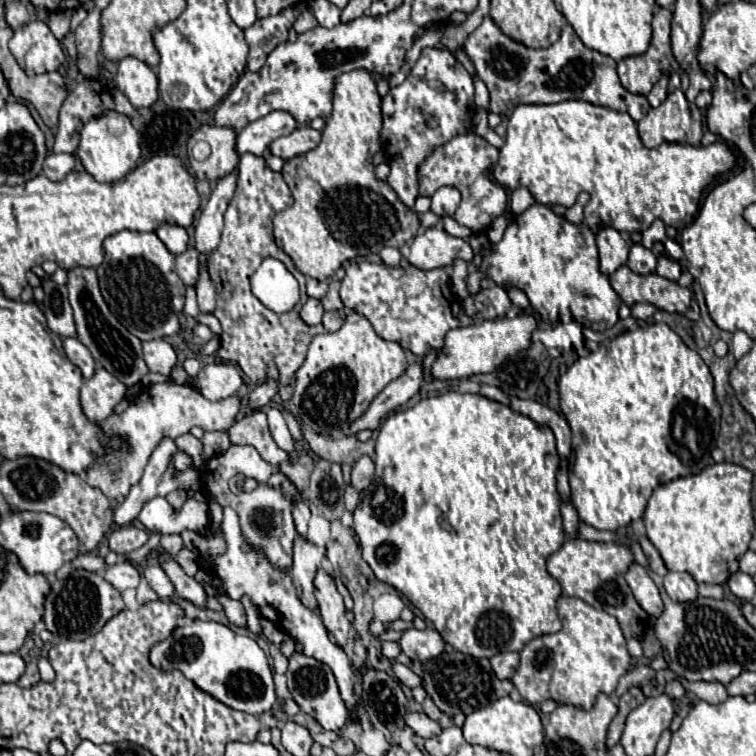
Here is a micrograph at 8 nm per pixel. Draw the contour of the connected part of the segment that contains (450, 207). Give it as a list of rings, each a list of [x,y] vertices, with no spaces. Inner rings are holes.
[[[440,187],[434,193],[434,213],[452,215],[460,203],[460,191],[456,187]]]

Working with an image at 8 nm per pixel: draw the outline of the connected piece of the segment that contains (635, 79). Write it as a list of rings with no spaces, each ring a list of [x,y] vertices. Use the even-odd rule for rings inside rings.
[[[660,7],[652,19],[654,35],[650,49],[642,55],[624,59],[626,69],[622,67],[620,81],[630,93],[648,95],[654,87],[654,81],[658,81],[662,75],[670,75],[674,69],[678,71],[670,49],[670,21],[672,11]]]

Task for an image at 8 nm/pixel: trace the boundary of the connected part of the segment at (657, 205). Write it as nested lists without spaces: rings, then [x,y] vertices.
[[[560,101],[552,105],[516,105],[510,113],[506,125],[506,141],[500,147],[500,157],[496,167],[492,167],[492,177],[498,185],[514,191],[526,187],[536,203],[542,205],[574,205],[580,191],[590,193],[590,201],[584,209],[584,221],[588,217],[588,227],[598,233],[602,225],[614,227],[618,231],[644,231],[654,219],[662,219],[664,225],[684,229],[694,221],[700,207],[702,193],[714,175],[724,173],[734,167],[732,151],[716,141],[708,147],[694,147],[686,143],[662,143],[656,149],[646,149],[638,137],[636,123],[628,113],[592,105],[588,101]]]

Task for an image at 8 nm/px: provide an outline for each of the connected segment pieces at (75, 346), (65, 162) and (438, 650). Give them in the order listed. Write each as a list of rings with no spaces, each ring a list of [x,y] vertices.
[[[66,337],[64,339],[64,351],[70,357],[70,361],[74,361],[82,369],[84,377],[92,377],[92,373],[94,373],[94,359],[92,359],[90,351],[76,337]]]
[[[60,153],[60,155],[48,155],[42,165],[42,173],[50,181],[62,181],[70,171],[74,169],[74,157],[70,153]]]
[[[408,629],[402,633],[400,639],[400,649],[414,661],[426,663],[430,659],[436,659],[444,653],[444,639],[436,629]]]

